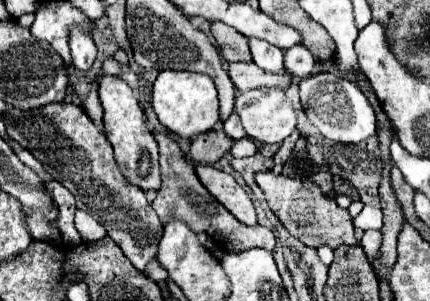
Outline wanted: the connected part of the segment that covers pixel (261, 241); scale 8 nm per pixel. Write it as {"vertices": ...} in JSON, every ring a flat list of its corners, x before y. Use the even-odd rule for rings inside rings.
{"vertices":[[156,132,154,136,158,140,160,146,160,168,162,168,162,188,156,196,156,200,152,202,152,208,156,210,158,218,162,222,166,220,182,220,190,226,190,230,194,232,206,232,208,236,212,236,222,250,226,252,242,252,248,248,264,248,264,250,274,250,276,238,272,234,272,230,256,224,256,226,246,226,242,222,238,222,198,180,194,164,188,162,184,158,184,152,180,150,180,146,166,134]]}

